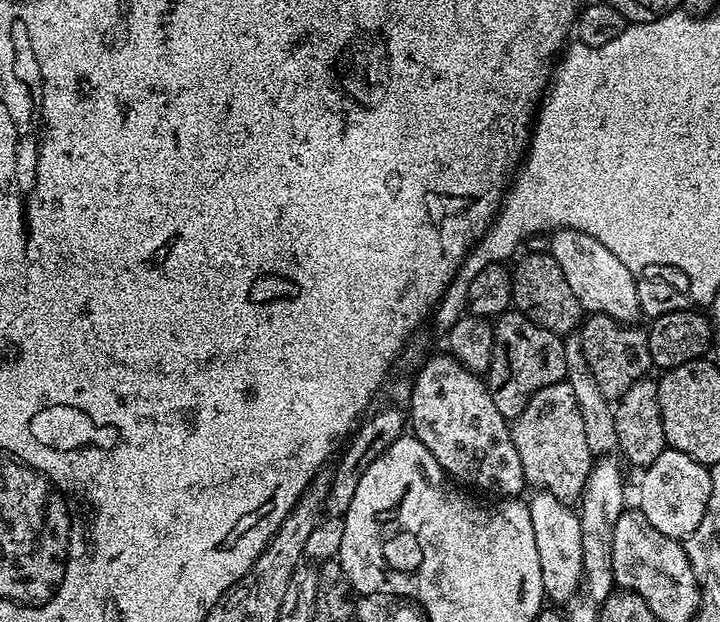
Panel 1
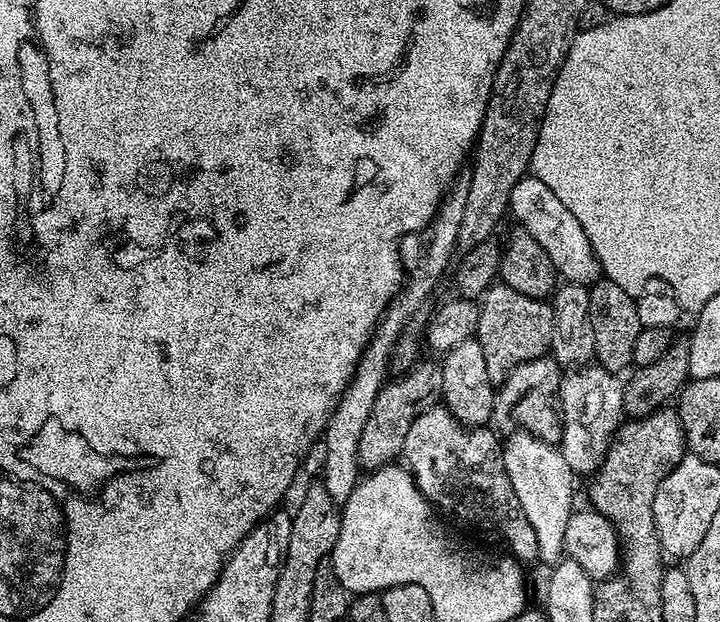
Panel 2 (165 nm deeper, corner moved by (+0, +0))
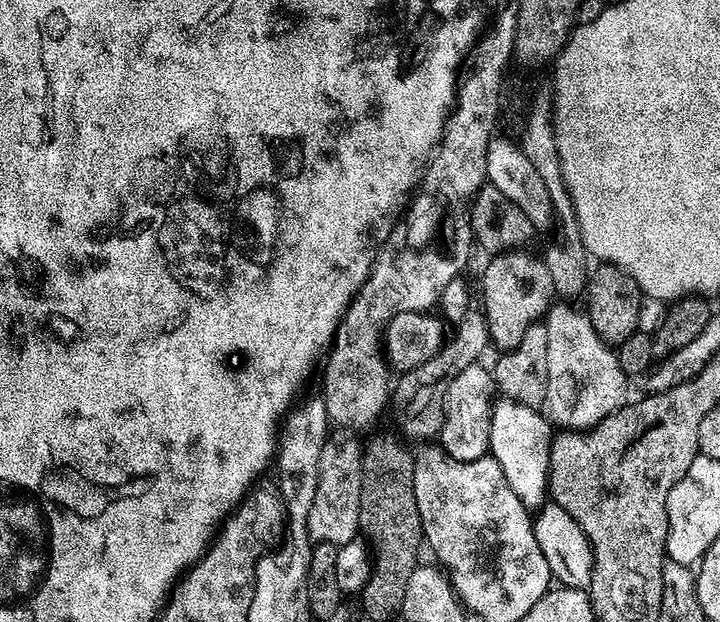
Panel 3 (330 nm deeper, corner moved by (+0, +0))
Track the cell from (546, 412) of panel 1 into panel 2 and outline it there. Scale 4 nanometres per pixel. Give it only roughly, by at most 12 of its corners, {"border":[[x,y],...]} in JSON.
{"border":[[545,354],[496,388],[505,433],[560,439],[562,366]]}

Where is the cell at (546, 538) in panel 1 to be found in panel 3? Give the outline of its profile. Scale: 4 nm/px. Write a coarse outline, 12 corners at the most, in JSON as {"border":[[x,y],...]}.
{"border":[[500,398],[490,455],[530,510],[545,503],[554,428]]}

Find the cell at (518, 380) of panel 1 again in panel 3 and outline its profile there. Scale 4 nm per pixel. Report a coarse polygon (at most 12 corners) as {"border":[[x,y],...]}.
{"border":[[502,252],[484,268],[488,339],[518,346],[557,295],[539,255]]}

